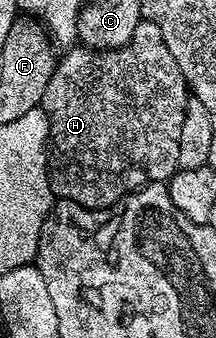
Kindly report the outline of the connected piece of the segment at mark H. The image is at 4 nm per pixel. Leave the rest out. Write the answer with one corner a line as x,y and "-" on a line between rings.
142,19
128,44
122,45
120,48
99,51
85,46
72,46
65,52
68,53
65,56
63,53
57,59
56,69
50,78
50,86
46,86
42,105
44,111
48,113
48,139
50,141
48,181
52,187
53,197
81,204
83,208
108,208
111,204
117,204
118,201
129,196
131,192
137,192
139,188
171,180
173,174
180,168
178,137
182,135
182,118
186,114
190,89
184,80
182,70
178,70
178,62
174,62
174,54
170,54
170,50
166,46
166,38
162,38
162,30
158,26
154,26
154,22

